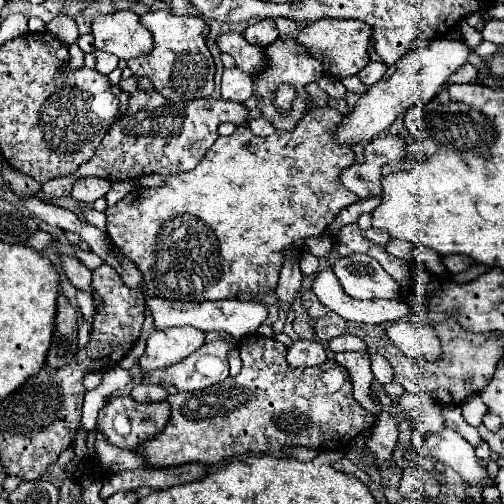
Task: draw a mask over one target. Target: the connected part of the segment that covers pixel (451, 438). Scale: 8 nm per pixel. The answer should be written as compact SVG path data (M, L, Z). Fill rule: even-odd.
M413 428L411 444L417 454L425 458L435 458L445 466L451 466L455 472L461 474L467 484L477 486L479 490L493 486L493 478L489 476L487 468L475 456L473 446L459 432L443 428L437 434L421 434L417 428Z

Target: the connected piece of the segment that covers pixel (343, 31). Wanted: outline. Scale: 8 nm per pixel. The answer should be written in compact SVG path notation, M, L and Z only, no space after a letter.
M321 18L305 26L297 42L307 46L307 50L323 62L323 72L333 78L347 78L359 74L369 64L369 40L371 40L371 26L361 20L337 20L337 18Z

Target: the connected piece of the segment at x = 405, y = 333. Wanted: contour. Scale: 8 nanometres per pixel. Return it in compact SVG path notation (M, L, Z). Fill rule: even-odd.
M395 322L387 328L387 336L391 342L409 358L423 362L423 360L435 360L441 354L439 338L429 324L413 324L413 322Z

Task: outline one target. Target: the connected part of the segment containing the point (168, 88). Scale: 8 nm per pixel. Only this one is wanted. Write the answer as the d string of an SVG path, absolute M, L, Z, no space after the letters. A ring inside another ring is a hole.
M147 12L141 16L141 24L153 34L155 48L143 58L129 62L135 76L145 76L155 84L167 100L195 100L213 94L215 62L205 44L207 24L201 16L177 16L171 12Z

